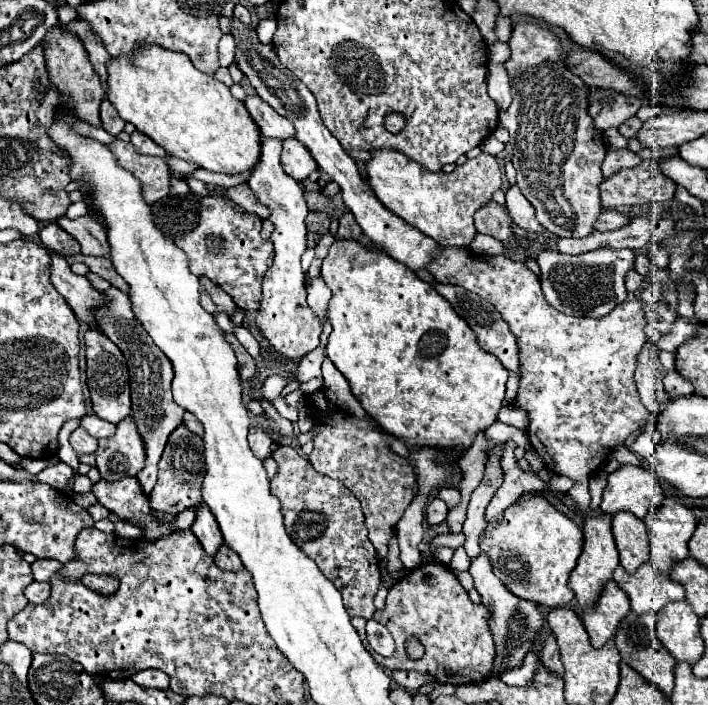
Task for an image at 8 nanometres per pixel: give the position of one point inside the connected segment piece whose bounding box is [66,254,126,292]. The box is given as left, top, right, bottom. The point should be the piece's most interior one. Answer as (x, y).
(101, 266)

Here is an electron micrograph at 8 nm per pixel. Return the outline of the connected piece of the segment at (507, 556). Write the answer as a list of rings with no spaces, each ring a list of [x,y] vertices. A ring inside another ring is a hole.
[[[538,494],[524,496],[518,502],[514,502],[510,508],[506,508],[502,518],[496,522],[490,522],[484,530],[484,534],[480,536],[482,554],[486,554],[490,558],[492,566],[494,566],[494,574],[502,580],[502,584],[514,596],[532,600],[532,602],[536,602],[540,606],[548,606],[548,608],[560,608],[560,606],[568,606],[572,602],[574,592],[568,588],[568,578],[570,578],[572,568],[578,562],[582,544],[584,544],[584,536],[582,536],[582,530],[576,526],[576,522],[566,518],[546,498],[542,498]]]

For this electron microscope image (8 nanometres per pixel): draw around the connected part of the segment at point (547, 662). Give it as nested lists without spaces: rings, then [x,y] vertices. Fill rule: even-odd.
[[[548,636],[548,638],[546,638],[544,648],[542,648],[542,652],[540,652],[540,658],[542,658],[542,662],[544,662],[544,666],[546,666],[548,670],[552,670],[552,672],[556,672],[556,674],[562,676],[564,666],[562,666],[562,662],[560,662],[560,648],[558,648],[558,642],[556,642],[554,636]]]

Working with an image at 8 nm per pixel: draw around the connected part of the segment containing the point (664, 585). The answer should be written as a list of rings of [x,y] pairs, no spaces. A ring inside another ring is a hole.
[[[646,562],[638,568],[638,572],[626,572],[622,566],[614,570],[616,584],[628,594],[632,602],[632,610],[642,612],[658,612],[668,602],[678,602],[684,598],[682,584],[664,576],[658,568],[652,568],[652,562]]]

